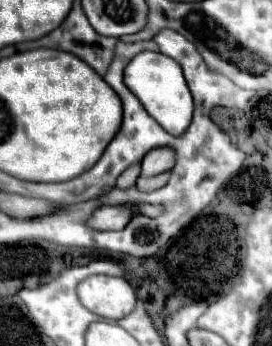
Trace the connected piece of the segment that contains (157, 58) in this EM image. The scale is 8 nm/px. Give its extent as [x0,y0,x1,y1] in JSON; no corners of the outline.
[124,51,194,137]

